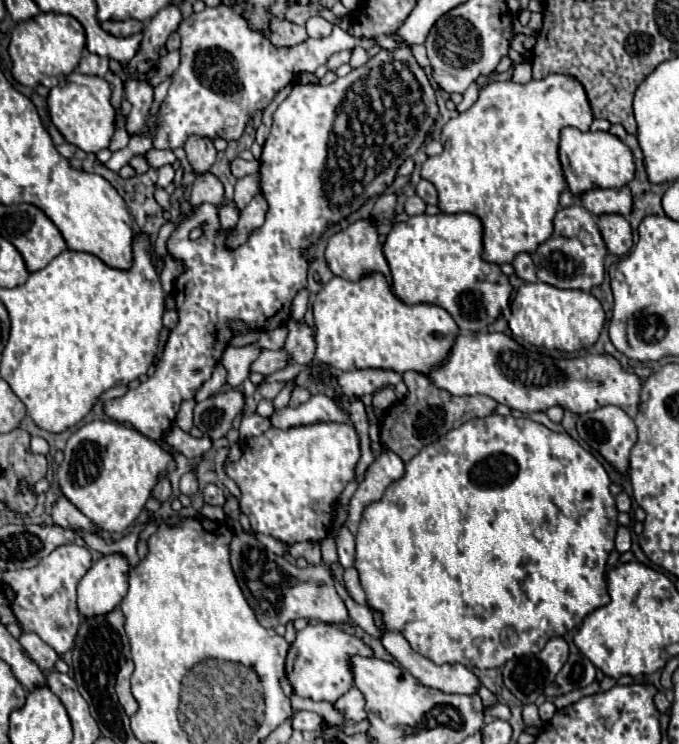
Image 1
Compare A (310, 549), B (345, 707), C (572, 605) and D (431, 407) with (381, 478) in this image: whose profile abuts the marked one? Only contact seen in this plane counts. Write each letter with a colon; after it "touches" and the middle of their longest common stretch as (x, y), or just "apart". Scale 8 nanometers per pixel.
A: apart
B: apart
C: touches (379, 498)
D: touches (395, 453)

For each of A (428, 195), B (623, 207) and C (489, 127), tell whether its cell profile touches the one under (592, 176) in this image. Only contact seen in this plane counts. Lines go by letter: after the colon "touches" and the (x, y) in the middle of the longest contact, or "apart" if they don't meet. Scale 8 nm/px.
A: apart
B: touches (602, 187)
C: touches (558, 150)

